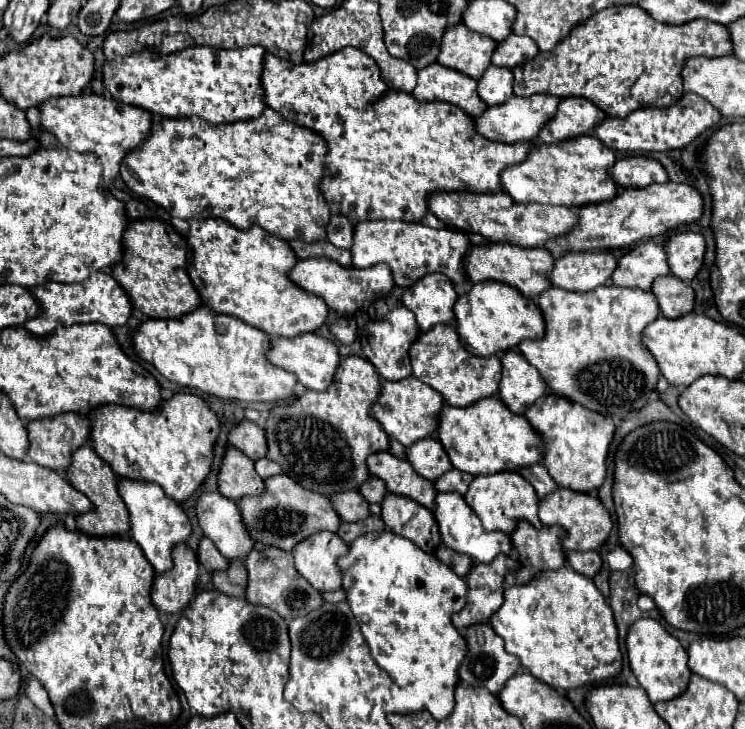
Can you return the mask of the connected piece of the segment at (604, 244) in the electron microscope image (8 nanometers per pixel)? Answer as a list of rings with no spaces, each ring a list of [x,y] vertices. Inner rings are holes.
[[[651,183],[645,189],[623,189],[615,201],[603,201],[599,205],[585,205],[579,209],[579,223],[565,235],[549,241],[545,247],[551,253],[563,249],[587,251],[587,249],[617,249],[631,247],[639,241],[665,235],[679,225],[695,223],[703,215],[703,195],[687,183]]]

